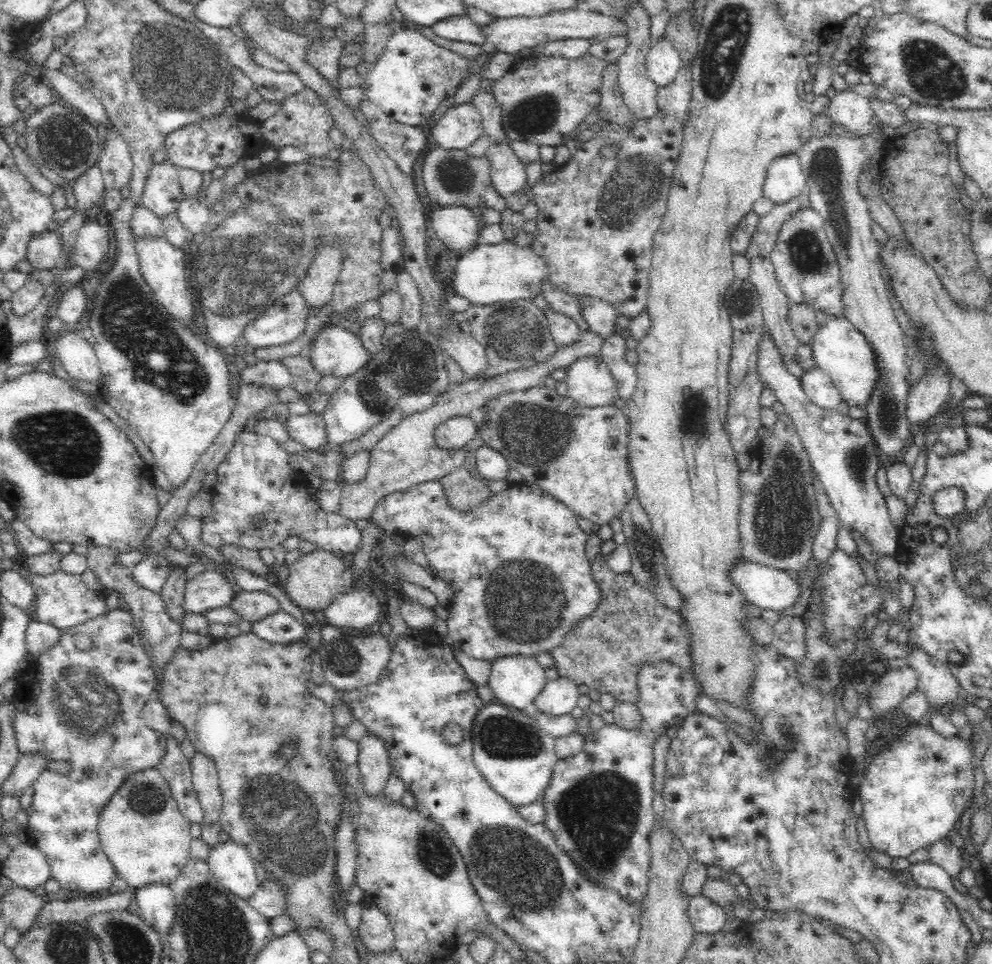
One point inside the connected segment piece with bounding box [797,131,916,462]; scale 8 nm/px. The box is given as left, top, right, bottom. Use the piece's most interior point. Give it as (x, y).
(832, 164)

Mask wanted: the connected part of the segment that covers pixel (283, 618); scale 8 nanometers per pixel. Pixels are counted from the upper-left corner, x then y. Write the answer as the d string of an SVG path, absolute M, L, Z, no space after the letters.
M280 609L262 620L252 621L251 632L268 642L292 645L305 638L306 625Z

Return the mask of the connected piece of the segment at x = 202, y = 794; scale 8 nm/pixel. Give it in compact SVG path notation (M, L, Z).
M196 751L189 761L193 787L204 813L202 823L216 823L223 807L216 763L214 763L214 759L200 751Z

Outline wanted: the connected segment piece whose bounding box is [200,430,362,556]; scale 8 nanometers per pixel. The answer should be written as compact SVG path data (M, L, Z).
M243 430L236 436L234 446L228 456L222 460L214 471L216 482L210 489L212 512L202 522L202 545L220 551L225 547L240 547L260 551L264 548L276 550L289 537L297 536L300 541L314 543L319 550L346 556L359 550L362 536L354 520L347 520L340 513L325 512L318 501L310 499L306 475L293 468L285 448L264 433Z

